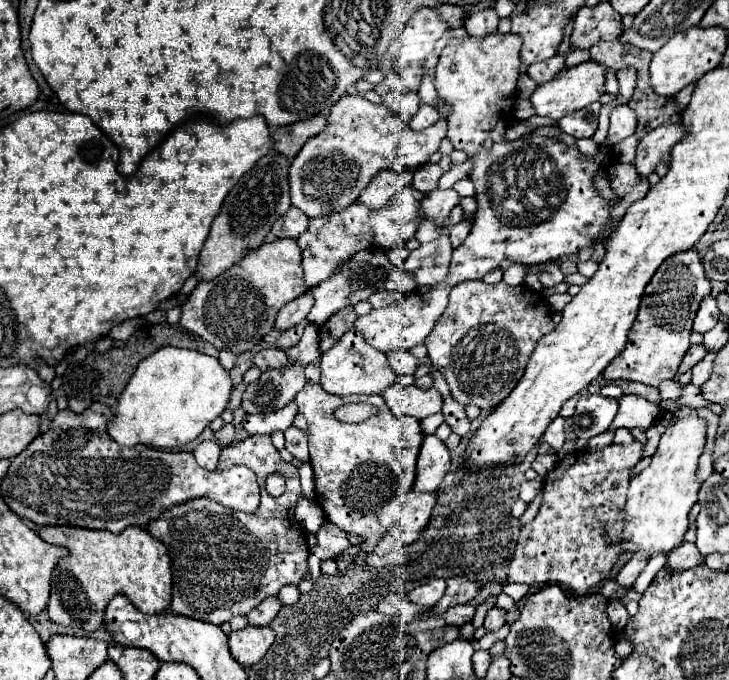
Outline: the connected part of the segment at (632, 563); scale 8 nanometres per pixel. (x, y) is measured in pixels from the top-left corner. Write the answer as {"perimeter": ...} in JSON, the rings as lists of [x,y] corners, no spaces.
{"perimeter":[[[634,555],[634,557],[622,567],[622,571],[618,573],[616,581],[622,583],[622,585],[626,585],[626,587],[632,587],[632,583],[634,583],[636,577],[642,573],[642,569],[646,567],[646,563],[648,563],[648,559],[644,559],[644,555]]]}

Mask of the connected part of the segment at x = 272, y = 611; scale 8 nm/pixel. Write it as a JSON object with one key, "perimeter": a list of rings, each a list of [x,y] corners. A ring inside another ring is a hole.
{"perimeter":[[[272,597],[272,599],[264,599],[264,603],[260,603],[258,607],[254,607],[246,617],[248,617],[248,625],[254,627],[264,627],[270,625],[270,621],[276,617],[276,613],[280,611],[280,599]]]}

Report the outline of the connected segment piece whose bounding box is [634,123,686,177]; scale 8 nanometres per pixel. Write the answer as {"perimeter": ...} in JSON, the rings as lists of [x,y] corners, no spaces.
{"perimeter":[[[670,123],[670,125],[660,125],[652,133],[648,133],[640,143],[636,151],[636,161],[634,165],[638,167],[638,173],[642,177],[648,177],[658,161],[668,153],[676,141],[680,141],[686,135],[682,123]]]}

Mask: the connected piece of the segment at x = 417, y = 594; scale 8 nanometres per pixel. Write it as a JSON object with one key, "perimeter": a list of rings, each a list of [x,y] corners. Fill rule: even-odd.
{"perimeter":[[[432,579],[432,581],[408,591],[404,597],[414,605],[432,607],[432,605],[436,605],[440,601],[440,597],[444,595],[444,589],[446,589],[446,581],[444,579]]]}

